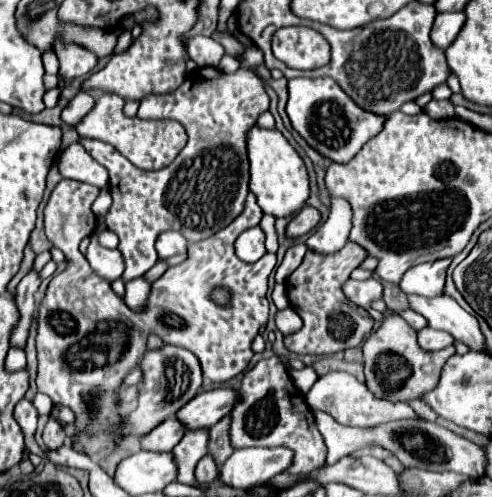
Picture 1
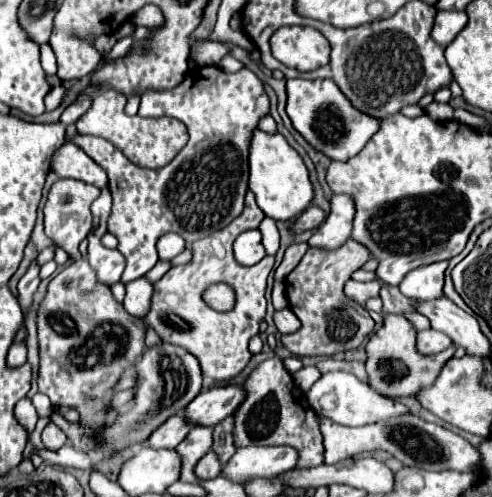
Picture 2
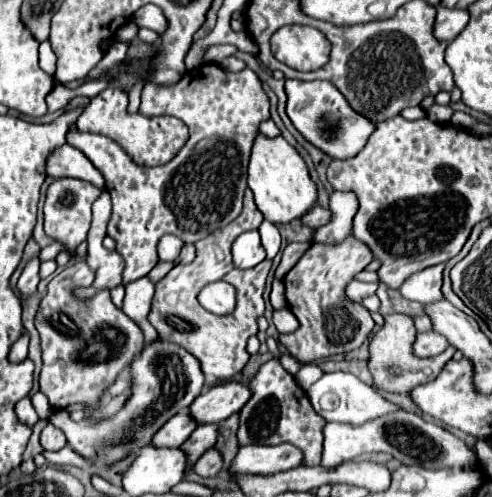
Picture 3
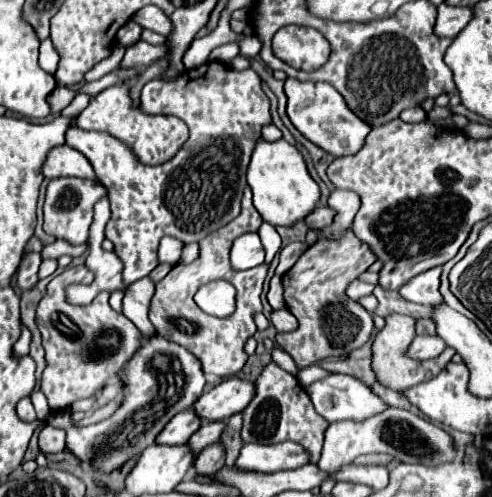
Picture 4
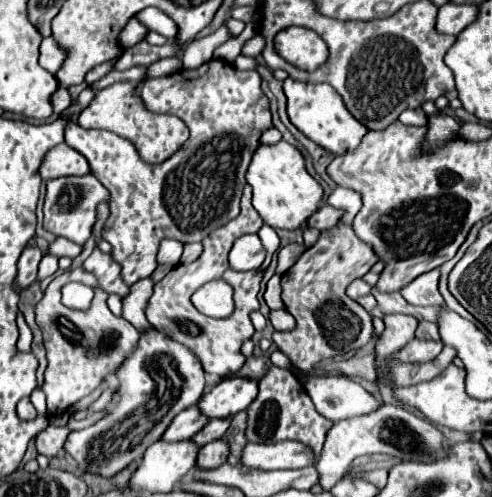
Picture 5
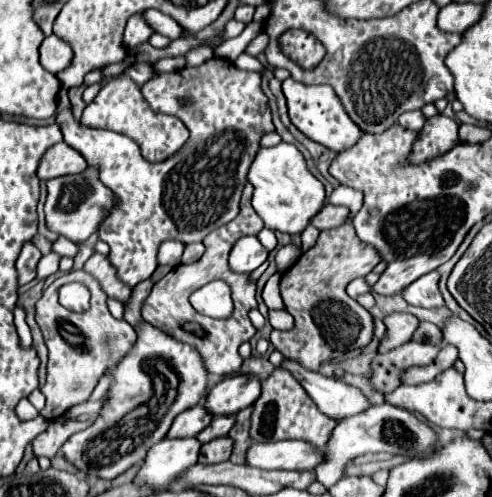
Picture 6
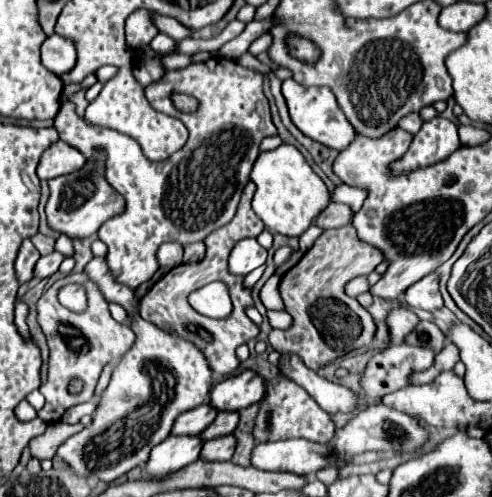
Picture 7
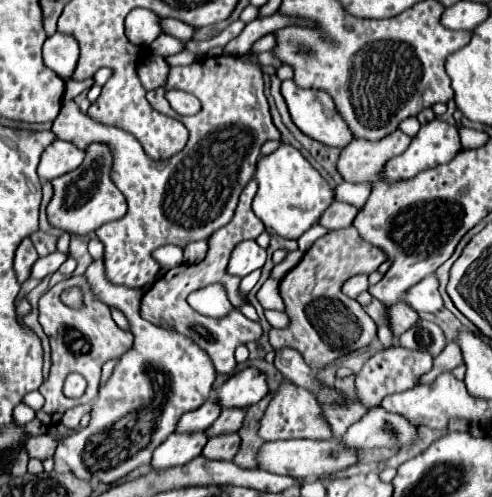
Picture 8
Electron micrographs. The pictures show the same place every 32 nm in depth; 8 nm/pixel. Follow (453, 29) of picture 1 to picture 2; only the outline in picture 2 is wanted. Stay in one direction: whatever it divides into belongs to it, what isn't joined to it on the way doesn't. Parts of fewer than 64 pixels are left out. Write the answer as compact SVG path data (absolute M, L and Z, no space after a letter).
M440 10L436 14L432 38L436 40L436 44L448 46L458 36L458 32L466 26L466 22L468 22L466 12L444 12L444 10Z

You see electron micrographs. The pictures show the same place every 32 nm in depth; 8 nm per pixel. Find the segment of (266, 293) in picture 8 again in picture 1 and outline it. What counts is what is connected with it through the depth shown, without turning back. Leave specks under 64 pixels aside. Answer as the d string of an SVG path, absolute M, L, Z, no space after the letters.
M276 284L274 292L272 292L272 300L274 300L274 304L278 306L278 310L290 306L290 302L288 302L288 298L286 298L286 286L284 286L284 284Z

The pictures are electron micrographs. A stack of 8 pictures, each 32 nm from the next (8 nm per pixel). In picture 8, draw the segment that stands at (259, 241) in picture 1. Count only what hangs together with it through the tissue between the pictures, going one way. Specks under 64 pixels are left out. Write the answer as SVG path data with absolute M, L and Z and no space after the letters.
M244 240L240 242L232 256L230 256L230 264L228 264L228 272L234 276L246 276L256 268L262 268L266 262L266 250L260 248L256 244L256 240Z

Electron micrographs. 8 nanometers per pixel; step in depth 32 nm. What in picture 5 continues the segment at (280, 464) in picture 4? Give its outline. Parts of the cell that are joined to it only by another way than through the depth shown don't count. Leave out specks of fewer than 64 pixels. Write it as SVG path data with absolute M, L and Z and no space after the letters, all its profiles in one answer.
M280 442L280 444L246 444L242 450L240 464L256 470L286 470L286 468L304 468L314 464L316 458L312 450L304 448L300 442Z

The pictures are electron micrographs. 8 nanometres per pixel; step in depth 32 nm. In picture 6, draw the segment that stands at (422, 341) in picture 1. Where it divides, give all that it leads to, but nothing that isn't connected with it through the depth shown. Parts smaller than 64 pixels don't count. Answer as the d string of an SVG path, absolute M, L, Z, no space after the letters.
M408 342L400 348L394 348L386 356L378 356L372 360L372 386L378 392L392 392L400 386L398 374L408 366L426 366L440 352L438 344L430 342Z

